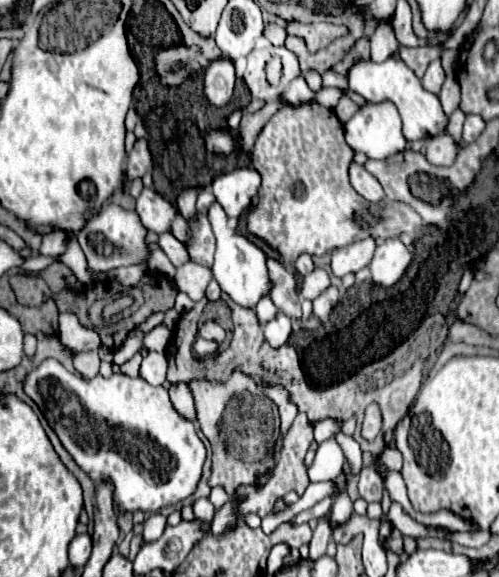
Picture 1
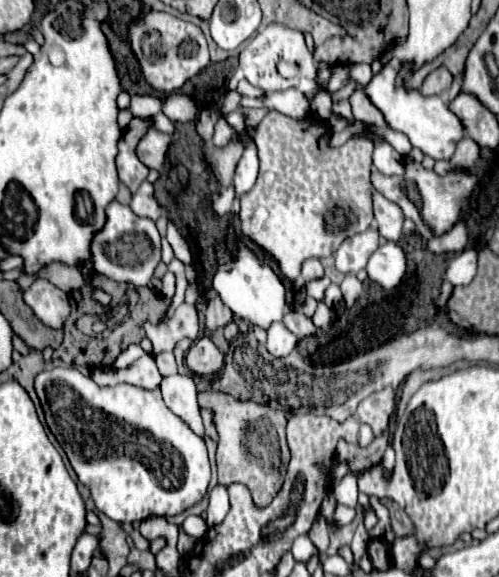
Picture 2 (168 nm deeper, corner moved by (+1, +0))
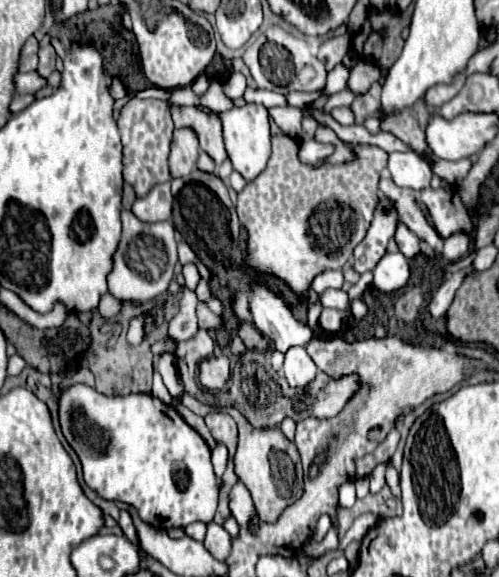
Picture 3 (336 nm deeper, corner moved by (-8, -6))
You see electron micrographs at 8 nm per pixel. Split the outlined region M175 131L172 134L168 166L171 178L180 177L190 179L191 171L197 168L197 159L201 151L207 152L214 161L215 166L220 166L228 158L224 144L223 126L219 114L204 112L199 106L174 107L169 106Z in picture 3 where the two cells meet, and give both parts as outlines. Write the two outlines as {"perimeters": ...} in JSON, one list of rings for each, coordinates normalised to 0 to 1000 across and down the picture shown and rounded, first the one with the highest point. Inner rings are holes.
{"perimeters":[[[[339,184],[339,189],[349,222],[391,225],[403,262],[415,263],[433,289],[441,288],[457,274],[439,198],[409,194],[399,184]]],[[[381,222],[351,224],[345,232],[337,288],[343,308],[381,310],[403,263],[395,231]]]]}

